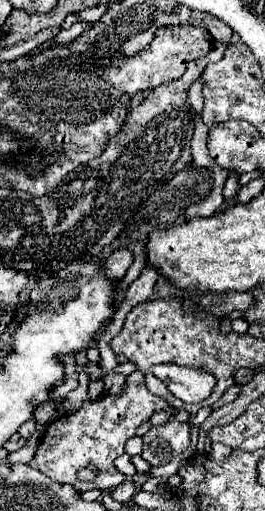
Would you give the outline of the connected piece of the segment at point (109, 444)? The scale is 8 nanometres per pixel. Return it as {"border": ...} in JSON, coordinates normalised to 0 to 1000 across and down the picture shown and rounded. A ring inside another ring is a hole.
{"border":[[[532,724],[479,736],[479,755],[457,775],[381,775],[358,787],[313,791],[275,810],[230,810],[215,822],[200,822],[162,861],[109,904],[109,912],[147,916],[162,928],[192,932],[200,939],[238,939],[275,947],[298,963],[381,955],[381,959],[426,959],[457,943],[472,943],[472,928],[457,928],[426,900],[472,885],[472,865],[509,853],[517,834],[532,834],[547,822],[570,818],[577,806],[638,798],[638,787],[570,771],[547,755],[547,732]],[[321,912],[358,912],[366,935],[351,943],[306,943],[291,935],[291,924]]]}

